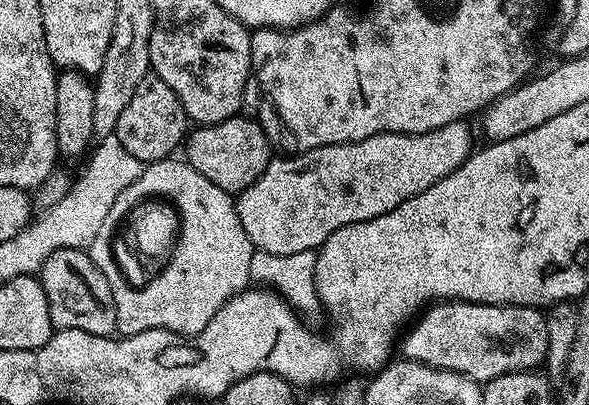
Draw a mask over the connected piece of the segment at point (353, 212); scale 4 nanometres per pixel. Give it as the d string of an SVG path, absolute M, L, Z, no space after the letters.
M462 120L452 122L451 124L443 124L443 128L435 128L431 132L419 132L418 134L376 134L370 138L363 139L362 142L344 142L343 144L308 150L296 156L274 157L270 161L269 167L263 172L263 176L259 176L259 180L255 180L255 184L251 184L251 188L244 190L236 199L239 220L257 250L265 250L273 254L293 254L303 252L304 250L316 251L325 243L327 236L331 236L331 232L335 232L352 222L366 222L375 216L383 216L383 212L391 212L391 208L399 208L399 204L403 204L411 196L431 188L431 184L435 184L443 176L455 172L469 159L469 155L475 149L473 134L469 131L469 124L468 121Z

